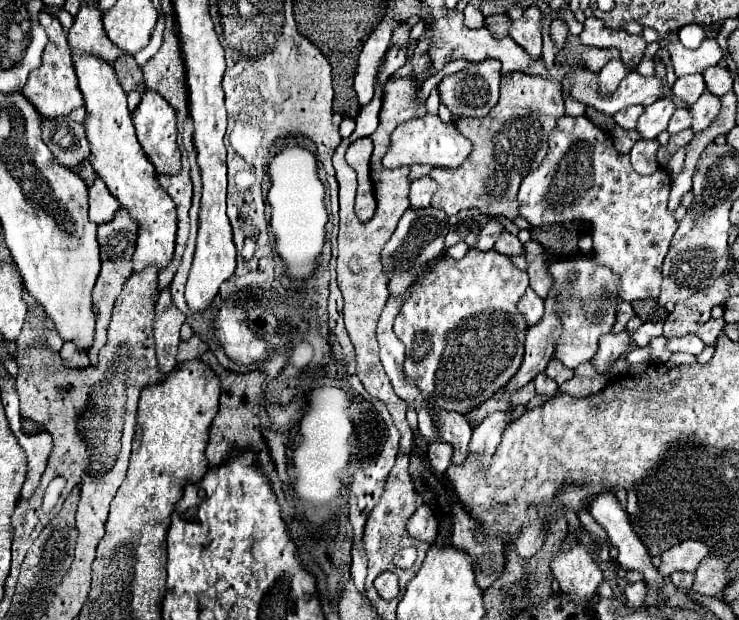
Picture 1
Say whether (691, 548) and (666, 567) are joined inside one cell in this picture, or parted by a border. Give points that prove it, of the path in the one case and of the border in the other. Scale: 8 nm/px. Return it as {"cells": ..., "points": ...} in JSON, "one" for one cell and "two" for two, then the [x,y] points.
{"cells":"one","points":[[679,556]]}

